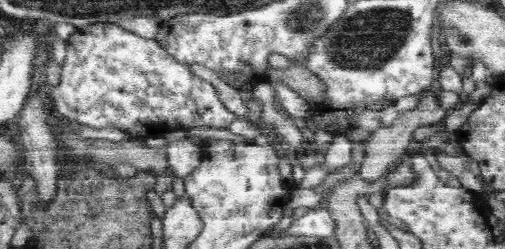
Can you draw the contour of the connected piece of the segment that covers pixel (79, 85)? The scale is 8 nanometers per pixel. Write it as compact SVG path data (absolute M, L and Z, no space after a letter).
M97 22L77 28L66 47L67 55L61 66L59 84L46 90L53 100L55 114L61 118L70 118L73 123L95 129L113 127L129 137L163 137L164 133L199 126L229 129L241 117L227 110L213 84L176 62L155 39L142 38L114 22Z

